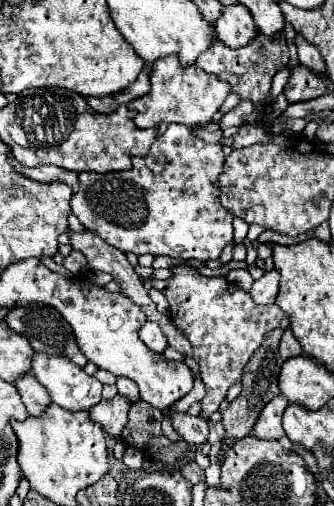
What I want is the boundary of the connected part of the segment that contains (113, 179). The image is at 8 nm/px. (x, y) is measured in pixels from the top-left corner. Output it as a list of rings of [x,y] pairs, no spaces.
[[[169,124],[167,132],[159,136],[149,154],[143,158],[133,158],[131,170],[123,172],[81,172],[79,174],[79,190],[71,198],[71,210],[79,218],[79,222],[101,236],[111,246],[141,254],[153,256],[169,256],[169,258],[197,258],[211,260],[219,258],[223,248],[233,242],[233,214],[225,210],[219,202],[221,188],[217,186],[217,178],[221,174],[221,166],[225,162],[225,154],[219,144],[207,144],[197,138],[187,126]]]

